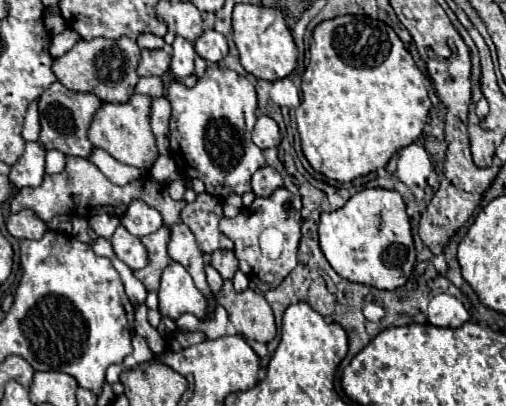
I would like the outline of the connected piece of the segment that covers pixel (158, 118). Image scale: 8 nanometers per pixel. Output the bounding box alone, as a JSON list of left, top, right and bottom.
[151,95,171,151]

